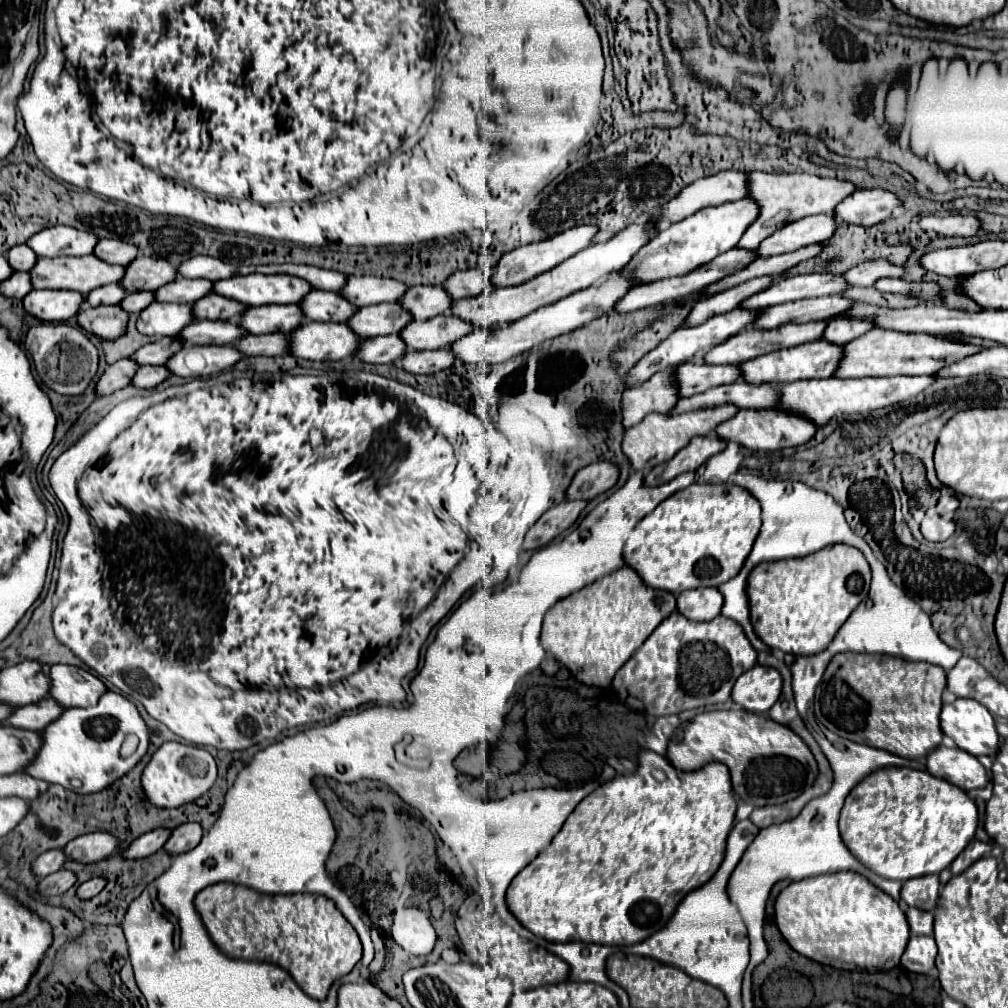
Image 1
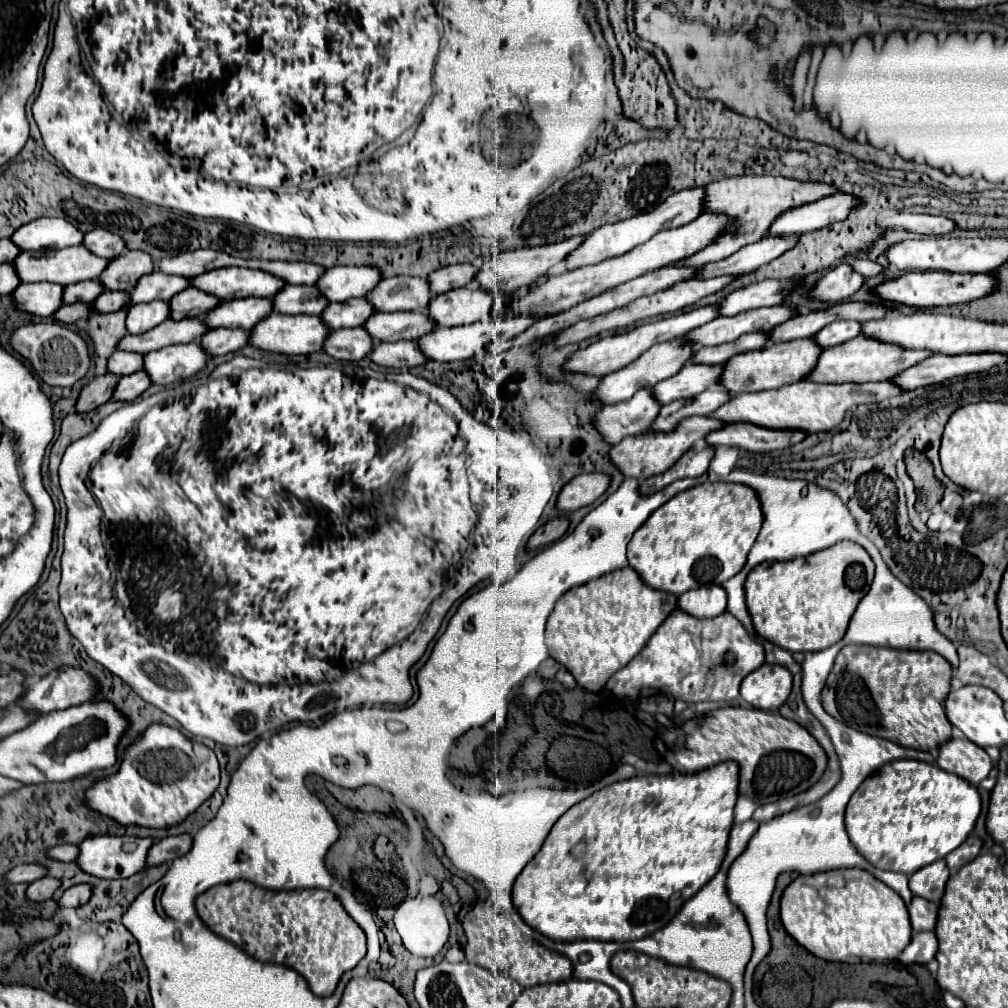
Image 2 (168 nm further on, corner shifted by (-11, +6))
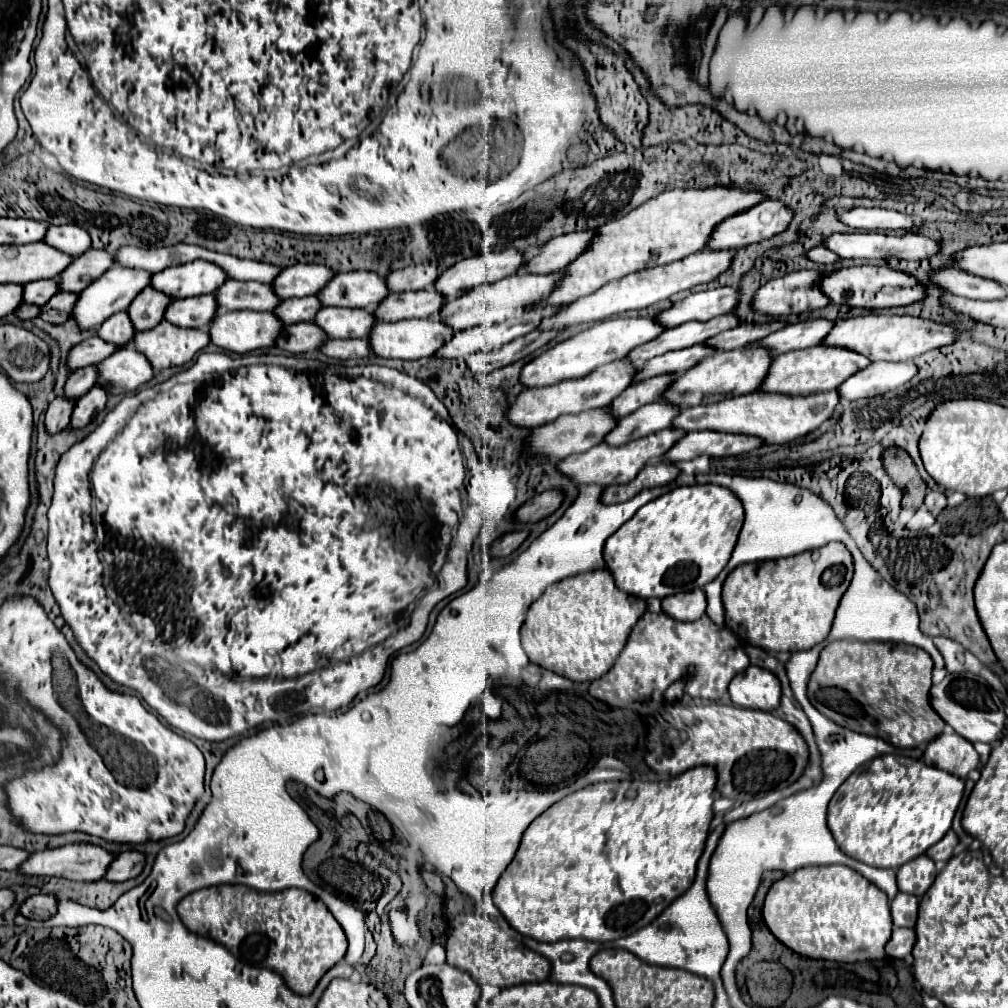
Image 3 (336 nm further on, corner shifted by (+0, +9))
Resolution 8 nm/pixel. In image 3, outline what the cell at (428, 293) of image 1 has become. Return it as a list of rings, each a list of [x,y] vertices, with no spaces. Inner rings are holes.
[[[339,272],[317,292],[321,306],[375,308],[389,294],[385,280],[375,272]]]

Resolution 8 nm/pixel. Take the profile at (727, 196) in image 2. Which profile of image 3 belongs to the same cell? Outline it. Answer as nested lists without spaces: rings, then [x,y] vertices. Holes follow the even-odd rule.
[[[707,188],[707,190],[667,190],[651,200],[647,200],[645,204],[641,204],[639,208],[635,208],[633,212],[625,214],[623,218],[611,220],[603,226],[599,226],[595,232],[597,236],[593,236],[593,244],[589,244],[589,248],[577,256],[577,260],[573,260],[573,264],[567,264],[565,268],[561,268],[561,278],[555,284],[555,290],[545,298],[545,304],[539,304],[539,308],[545,306],[565,306],[569,302],[575,302],[579,296],[587,296],[591,292],[595,292],[597,288],[605,286],[611,280],[623,278],[631,272],[643,270],[643,268],[653,268],[653,266],[661,266],[661,264],[669,264],[675,260],[681,260],[693,252],[699,252],[705,248],[713,228],[727,216],[733,216],[737,212],[743,212],[755,204],[759,204],[763,200],[761,194],[757,192],[741,192],[741,190],[727,190],[727,188]]]

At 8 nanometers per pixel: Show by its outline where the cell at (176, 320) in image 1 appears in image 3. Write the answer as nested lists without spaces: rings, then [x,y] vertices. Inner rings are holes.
[[[117,312],[113,314],[109,320],[105,320],[105,324],[101,324],[101,328],[97,330],[97,336],[109,344],[115,344],[117,348],[125,348],[131,338],[133,338],[135,330],[133,324],[127,316],[127,312]]]

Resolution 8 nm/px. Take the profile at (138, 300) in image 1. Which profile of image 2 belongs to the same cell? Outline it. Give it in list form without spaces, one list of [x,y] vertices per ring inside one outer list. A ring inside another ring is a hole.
[[[106,291],[96,301],[94,307],[98,313],[112,313],[128,307],[128,293],[124,291]]]

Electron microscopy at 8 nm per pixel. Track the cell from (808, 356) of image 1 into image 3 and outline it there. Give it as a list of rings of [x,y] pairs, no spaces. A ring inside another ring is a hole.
[[[741,348],[741,350],[729,350],[729,352],[725,350],[713,352],[709,360],[701,360],[701,364],[677,376],[669,384],[669,390],[663,392],[663,400],[677,408],[685,408],[685,406],[711,404],[717,400],[755,392],[759,384],[765,380],[769,364],[771,364],[771,354],[765,348]]]

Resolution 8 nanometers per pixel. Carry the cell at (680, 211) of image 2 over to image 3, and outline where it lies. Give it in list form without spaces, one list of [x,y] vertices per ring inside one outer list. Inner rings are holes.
[[[595,230],[569,232],[551,238],[545,246],[539,248],[539,254],[527,260],[521,270],[529,274],[551,274],[573,262],[591,242]]]

